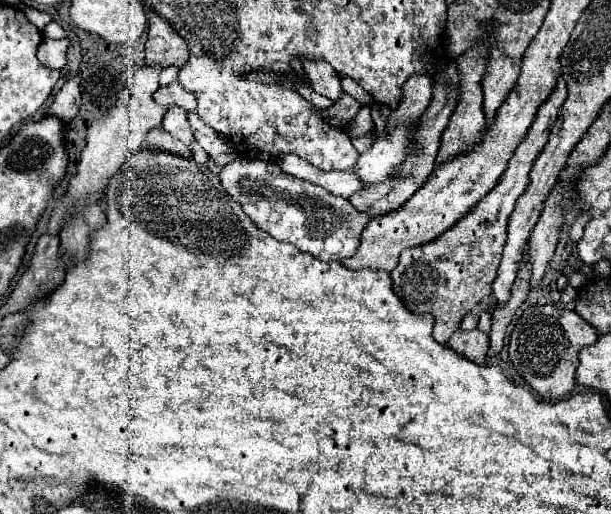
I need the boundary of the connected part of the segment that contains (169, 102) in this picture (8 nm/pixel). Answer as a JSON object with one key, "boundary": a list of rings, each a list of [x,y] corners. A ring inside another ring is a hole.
{"boundary":[[[178,80],[172,82],[170,86],[162,86],[156,90],[154,94],[154,100],[158,104],[162,104],[164,108],[170,108],[170,106],[180,106],[184,108],[186,112],[192,112],[196,108],[196,102],[194,102],[194,94],[190,94]]]}

